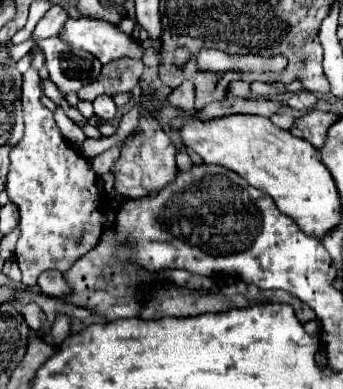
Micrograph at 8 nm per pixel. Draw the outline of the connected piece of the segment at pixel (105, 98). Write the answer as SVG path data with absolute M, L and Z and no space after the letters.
M99 95L93 101L93 107L95 107L95 115L103 121L111 121L117 115L117 107L115 107L111 95Z

